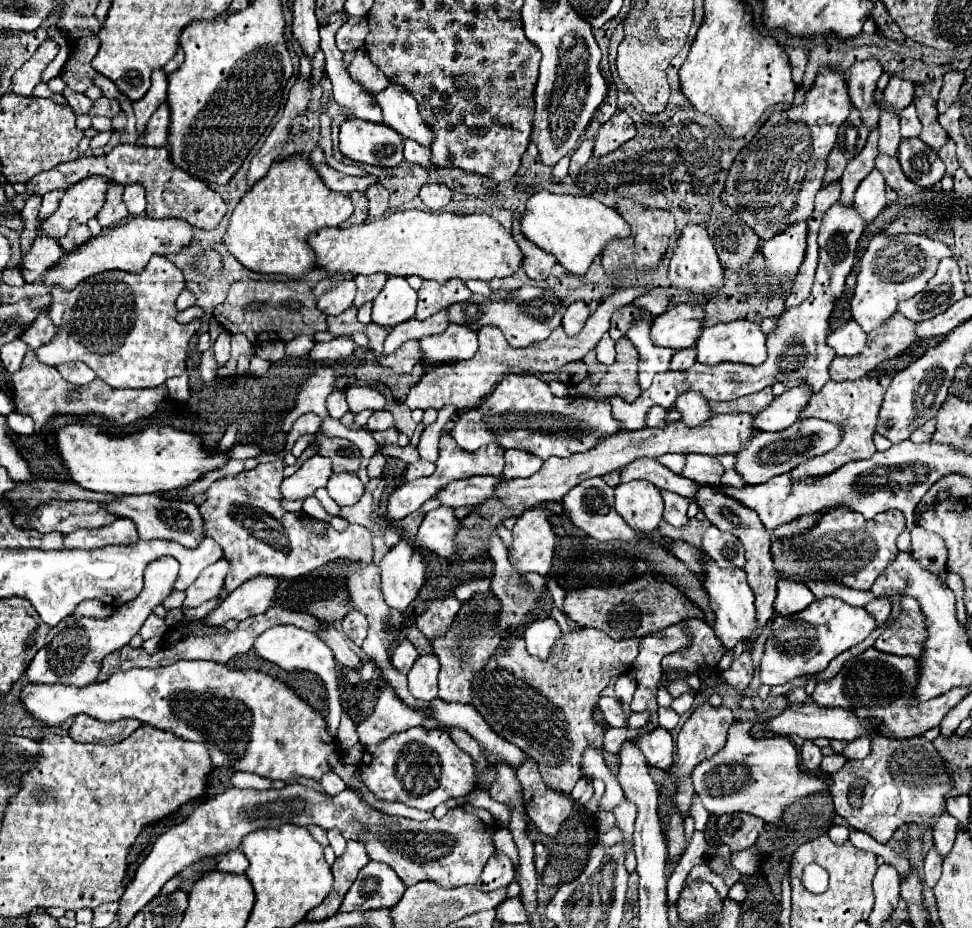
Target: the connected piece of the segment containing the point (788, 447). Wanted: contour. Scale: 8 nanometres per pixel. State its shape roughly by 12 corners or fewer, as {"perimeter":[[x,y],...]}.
{"perimeter":[[800,419],[736,455],[748,485],[832,451],[842,427]]}

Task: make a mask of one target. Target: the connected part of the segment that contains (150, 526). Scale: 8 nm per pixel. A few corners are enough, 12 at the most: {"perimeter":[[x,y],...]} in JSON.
{"perimeter":[[158,495],[104,503],[140,539],[196,547],[206,537],[194,503]]}

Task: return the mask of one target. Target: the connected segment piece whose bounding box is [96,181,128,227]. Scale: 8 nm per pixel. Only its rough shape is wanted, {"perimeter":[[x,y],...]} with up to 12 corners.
{"perimeter":[[108,181],[106,201],[96,219],[112,227],[128,215],[122,185]]}

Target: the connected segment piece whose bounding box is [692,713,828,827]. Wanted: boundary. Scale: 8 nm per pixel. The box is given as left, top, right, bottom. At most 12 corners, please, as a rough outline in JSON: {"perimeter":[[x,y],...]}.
{"perimeter":[[734,722],[692,773],[710,813],[782,827],[792,803],[826,791],[788,737]]}

